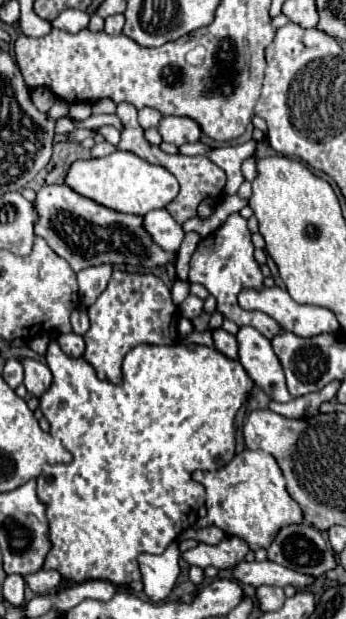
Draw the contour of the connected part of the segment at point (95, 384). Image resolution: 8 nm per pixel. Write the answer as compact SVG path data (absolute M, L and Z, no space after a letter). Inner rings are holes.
M53 341L47 349L47 365L53 373L53 383L51 387L39 397L41 401L41 411L51 423L51 435L61 439L63 447L73 455L71 463L61 463L61 465L43 465L43 473L37 477L37 493L39 499L47 503L47 519L49 519L49 539L53 543L43 569L57 569L63 579L69 581L89 581L89 579L105 579L111 581L113 585L127 585L131 581L139 581L141 573L137 567L137 557L141 553L163 553L171 541L177 539L177 533L185 531L191 525L191 513L193 513L193 525L198 519L199 507L205 503L205 487L197 481L193 481L191 473L197 469L219 469L219 465L227 465L233 455L235 455L235 413L239 407L247 401L249 391L253 389L253 381L245 377L245 369L241 363L227 359L221 355L217 349L197 345L197 343L187 343L187 345L137 345L127 353L127 361L123 363L123 379L119 385L113 385L109 381L101 381L93 369L91 363L87 363L83 357L69 357L61 351L57 341Z

